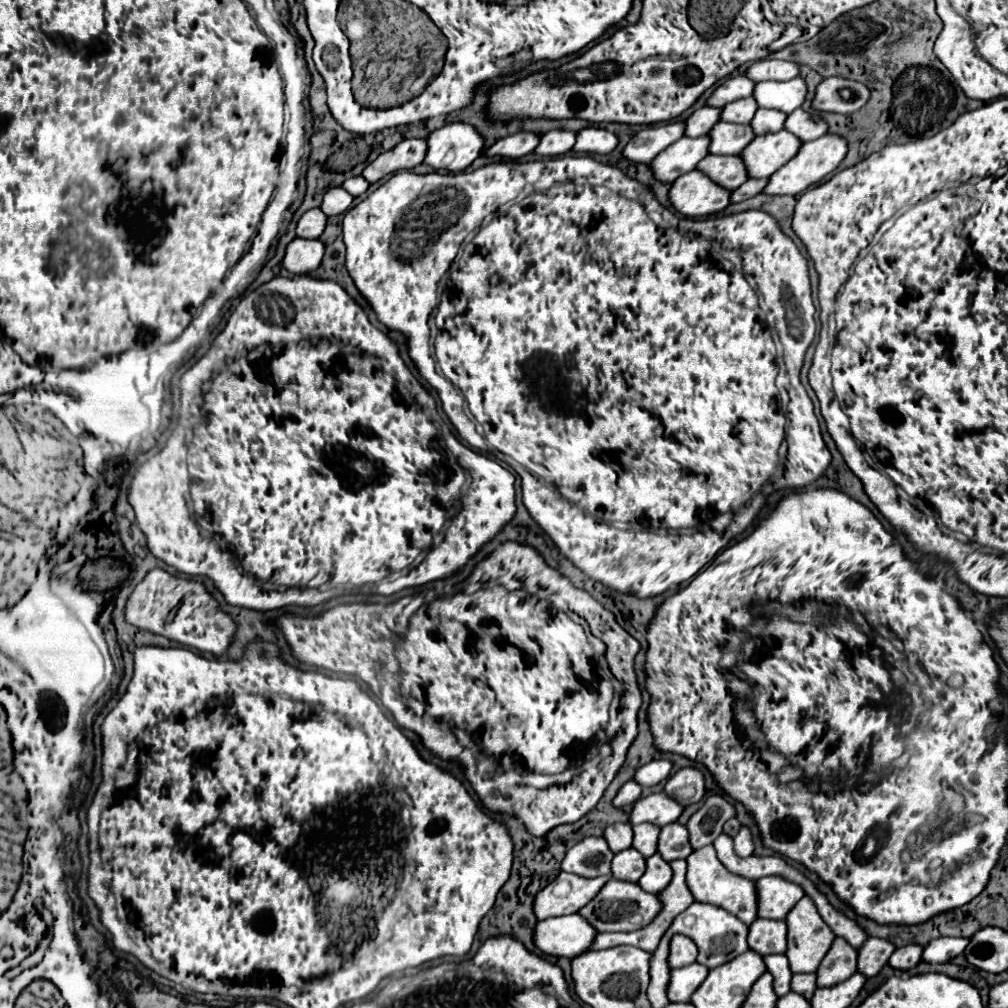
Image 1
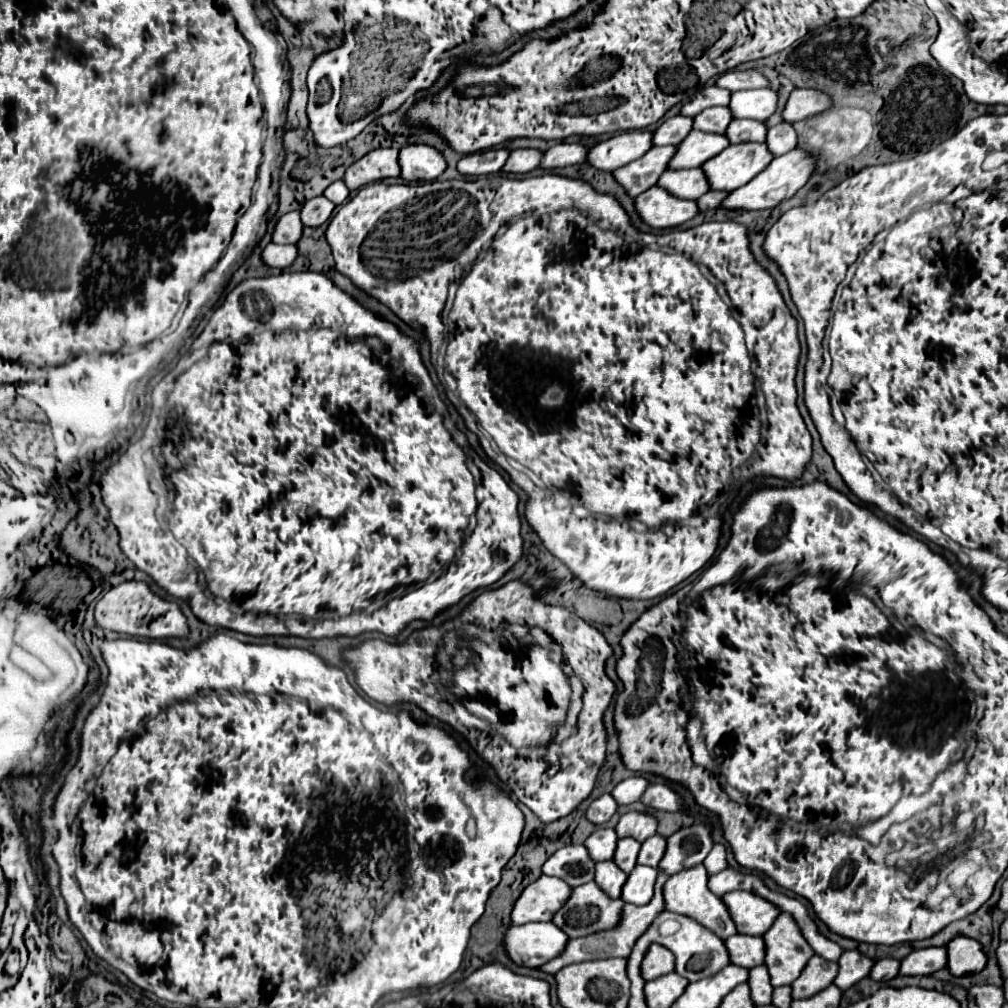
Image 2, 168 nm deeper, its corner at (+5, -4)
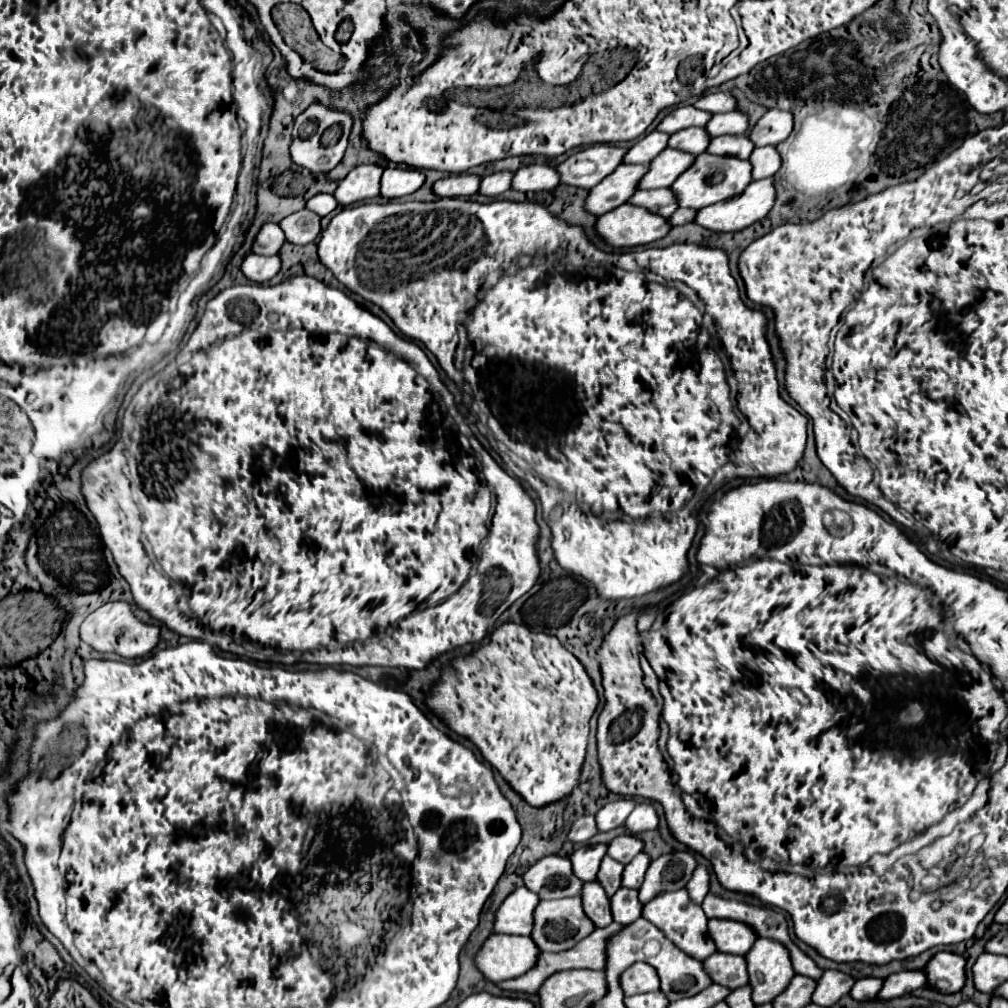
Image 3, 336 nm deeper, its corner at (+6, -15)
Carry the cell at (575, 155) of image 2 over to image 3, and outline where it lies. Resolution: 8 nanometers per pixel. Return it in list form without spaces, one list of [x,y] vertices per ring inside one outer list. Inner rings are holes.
[[[530,164],[522,166],[514,172],[512,176],[512,190],[518,192],[542,192],[556,188],[560,182],[558,172],[550,166],[540,166],[540,164]]]

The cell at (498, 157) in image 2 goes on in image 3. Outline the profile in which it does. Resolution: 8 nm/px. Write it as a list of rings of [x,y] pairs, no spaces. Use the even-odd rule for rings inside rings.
[[[458,174],[458,176],[448,176],[440,178],[432,184],[432,192],[440,198],[462,198],[462,196],[472,196],[478,192],[478,182],[480,176],[468,176],[468,174]]]

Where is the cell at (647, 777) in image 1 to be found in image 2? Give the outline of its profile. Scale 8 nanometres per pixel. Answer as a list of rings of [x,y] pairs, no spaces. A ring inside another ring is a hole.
[[[633,775],[633,777],[621,781],[621,783],[613,789],[611,795],[615,797],[615,801],[617,801],[619,805],[629,805],[629,803],[637,801],[637,799],[643,795],[643,791],[647,789],[647,785],[649,785],[649,781],[647,781],[645,777]]]

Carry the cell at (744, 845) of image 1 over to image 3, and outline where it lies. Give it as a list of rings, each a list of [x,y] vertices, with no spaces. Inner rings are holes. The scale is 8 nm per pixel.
[[[698,866],[694,872],[692,872],[692,878],[690,882],[686,884],[686,890],[690,892],[690,900],[694,900],[696,904],[702,904],[704,896],[708,894],[708,870],[704,866]]]

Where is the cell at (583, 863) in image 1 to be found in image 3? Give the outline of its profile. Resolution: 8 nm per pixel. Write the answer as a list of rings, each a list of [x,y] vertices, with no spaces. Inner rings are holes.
[[[544,856],[534,862],[522,876],[524,886],[538,894],[540,900],[576,896],[582,890],[582,880],[572,874],[572,864],[568,858]]]

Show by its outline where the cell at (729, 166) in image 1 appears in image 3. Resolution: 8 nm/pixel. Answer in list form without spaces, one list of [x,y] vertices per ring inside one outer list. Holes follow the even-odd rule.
[[[656,188],[656,190],[638,190],[628,204],[634,206],[642,206],[648,212],[654,212],[658,216],[670,216],[678,204],[676,204],[676,196],[670,192],[670,188]]]

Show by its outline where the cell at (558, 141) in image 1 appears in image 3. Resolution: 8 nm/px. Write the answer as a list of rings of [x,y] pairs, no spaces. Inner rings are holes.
[[[498,172],[498,174],[484,176],[480,180],[478,194],[482,194],[482,196],[498,196],[498,194],[502,194],[502,192],[506,192],[510,188],[510,180],[512,180],[512,172]]]

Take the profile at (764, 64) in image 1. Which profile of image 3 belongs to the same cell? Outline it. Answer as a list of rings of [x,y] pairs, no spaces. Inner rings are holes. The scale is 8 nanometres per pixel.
[[[712,92],[712,94],[704,94],[700,96],[694,106],[698,106],[704,112],[716,114],[716,112],[730,112],[736,108],[736,100],[730,94],[724,92]]]

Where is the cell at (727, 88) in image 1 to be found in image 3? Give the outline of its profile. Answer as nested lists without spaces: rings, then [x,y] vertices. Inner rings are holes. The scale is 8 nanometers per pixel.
[[[680,106],[680,108],[674,108],[668,116],[664,116],[664,120],[658,124],[656,130],[674,134],[674,132],[690,128],[690,126],[704,126],[706,120],[710,120],[708,112],[702,112],[694,106]]]

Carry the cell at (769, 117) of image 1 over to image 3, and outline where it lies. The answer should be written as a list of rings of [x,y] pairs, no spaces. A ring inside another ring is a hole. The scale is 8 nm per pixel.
[[[718,136],[718,138],[712,138],[708,146],[710,154],[734,156],[740,160],[746,160],[752,150],[754,150],[754,144],[748,140],[748,136]]]

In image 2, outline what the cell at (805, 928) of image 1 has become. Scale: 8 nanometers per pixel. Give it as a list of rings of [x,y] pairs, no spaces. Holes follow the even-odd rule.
[[[781,913],[775,919],[775,923],[771,925],[771,929],[763,935],[763,939],[765,939],[765,945],[767,945],[765,965],[769,967],[773,987],[791,985],[791,981],[795,981],[799,977],[799,973],[803,971],[803,965],[807,965],[807,961],[815,955],[815,951],[811,949],[811,945],[803,937],[797,921],[791,917],[791,913]]]

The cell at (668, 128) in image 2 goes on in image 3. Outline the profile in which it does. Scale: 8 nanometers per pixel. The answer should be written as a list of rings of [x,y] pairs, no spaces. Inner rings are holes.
[[[650,132],[646,136],[642,136],[628,152],[626,156],[622,158],[624,164],[650,164],[650,160],[654,156],[658,156],[664,148],[666,148],[666,142],[668,142],[668,134],[664,132]]]

